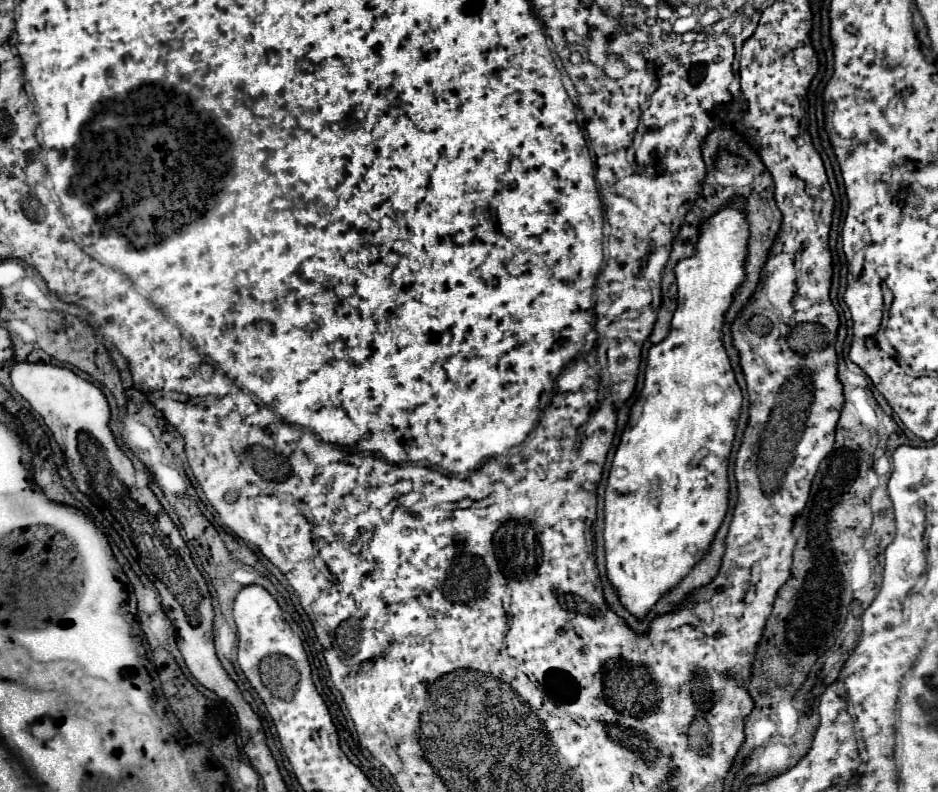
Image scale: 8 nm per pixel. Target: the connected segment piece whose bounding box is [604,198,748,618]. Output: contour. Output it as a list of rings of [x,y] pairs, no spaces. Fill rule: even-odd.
[[[738,198],[702,224],[702,236],[694,256],[680,260],[674,268],[680,301],[672,318],[672,330],[668,338],[652,346],[648,352],[646,380],[634,412],[636,418],[634,414],[630,416],[612,460],[604,494],[606,566],[608,578],[616,586],[622,604],[638,618],[642,618],[656,600],[674,588],[702,558],[728,508],[728,458],[736,434],[736,420],[740,416],[742,392],[722,346],[720,330],[732,294],[744,280],[746,240],[748,224],[742,214],[742,198]],[[706,384],[726,388],[726,396],[720,404],[706,404],[702,396]]]

